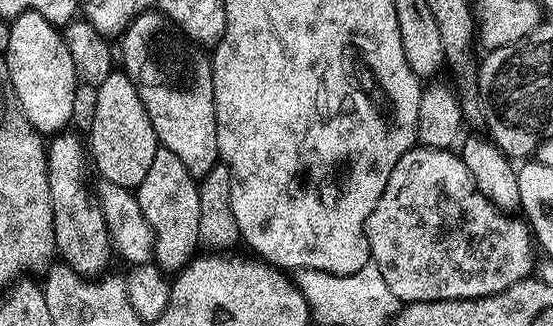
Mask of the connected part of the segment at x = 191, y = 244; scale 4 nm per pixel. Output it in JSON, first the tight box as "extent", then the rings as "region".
{"extent":[135,146,201,273],"region":[[[157,146],[154,161],[142,185],[135,188],[138,205],[142,205],[142,217],[150,221],[154,233],[156,254],[154,262],[165,273],[178,273],[194,257],[201,246],[198,235],[199,189],[197,180],[188,172],[186,165],[178,161],[170,149]]]}

